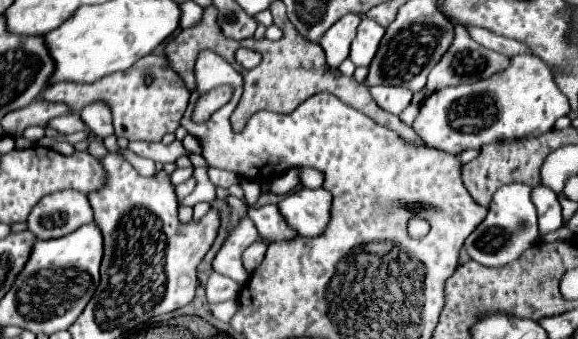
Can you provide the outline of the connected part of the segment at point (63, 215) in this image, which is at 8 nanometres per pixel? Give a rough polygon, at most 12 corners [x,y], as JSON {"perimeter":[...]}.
{"perimeter":[[77,190],[43,196],[27,216],[39,240],[89,224],[91,206]]}

